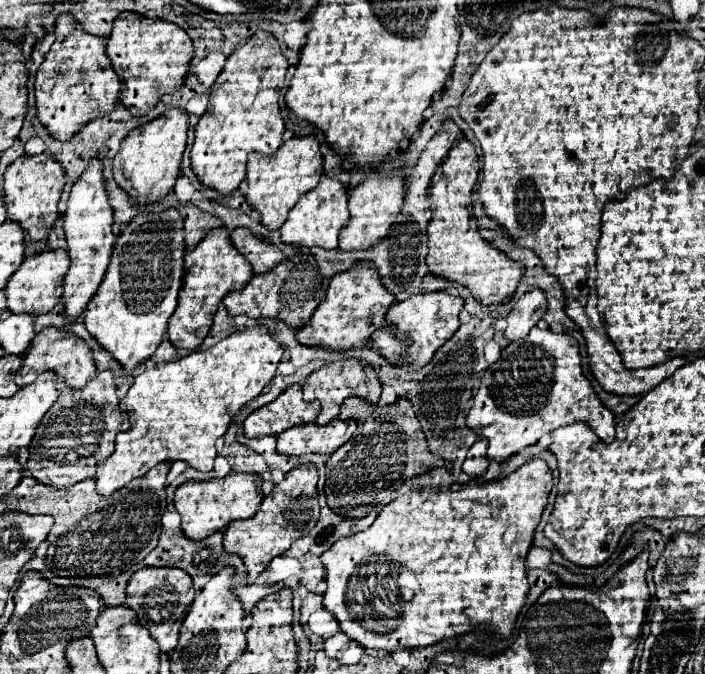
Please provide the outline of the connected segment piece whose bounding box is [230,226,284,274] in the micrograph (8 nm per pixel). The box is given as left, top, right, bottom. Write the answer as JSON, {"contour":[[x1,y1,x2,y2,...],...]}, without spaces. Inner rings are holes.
{"contour":[[244,226,236,228,230,232,230,238,232,238,232,244,238,248,238,252,244,254,246,260,252,264,256,274,284,260,284,252,276,244,252,234,250,228,244,228]]}

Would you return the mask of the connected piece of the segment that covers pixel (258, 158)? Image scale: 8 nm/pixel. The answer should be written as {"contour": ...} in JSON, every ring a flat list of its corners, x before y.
{"contour":[[292,136,286,140,274,156,264,156,260,152,248,154,248,192,246,200,262,214,262,224,276,230,284,224,290,208,298,202,302,194,314,188,324,172,324,158,320,154,320,144,314,136]]}

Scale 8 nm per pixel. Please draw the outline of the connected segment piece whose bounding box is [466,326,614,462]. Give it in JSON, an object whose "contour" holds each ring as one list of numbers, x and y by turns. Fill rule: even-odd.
{"contour":[[534,326,526,340,510,342,500,358,484,372,482,384,472,398,472,408,468,412,466,424,476,430,476,434,484,436,488,440,488,458,502,462,510,458,512,454,522,452,526,446,536,444,544,434,574,424,578,420,584,420,592,426,596,436,604,442,614,440,614,414,602,404,598,394,592,388,592,382,582,372,582,358,578,350,576,338,568,334,556,334,550,328,538,328]]}

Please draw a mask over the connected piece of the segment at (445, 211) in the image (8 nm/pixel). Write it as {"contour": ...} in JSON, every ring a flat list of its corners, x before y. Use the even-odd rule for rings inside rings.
{"contour":[[462,138,442,162,442,178,430,190,432,218,428,224,428,270,436,276,466,286,482,304,496,304,514,294,524,276,524,266,508,258,492,242,480,238,472,208,472,190,478,180,478,154,470,140]]}

